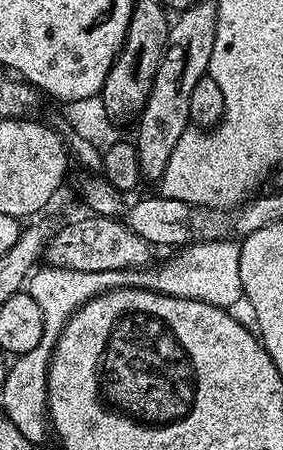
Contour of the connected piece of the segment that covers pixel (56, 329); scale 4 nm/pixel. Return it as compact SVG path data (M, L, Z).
M197 239L180 250L173 261L173 269L161 269L158 273L149 271L103 271L102 273L84 273L70 269L38 268L27 282L27 293L39 303L43 335L41 344L52 347L59 339L61 329L69 321L70 315L78 307L90 301L98 293L118 287L123 289L155 289L163 295L195 299L203 303L218 305L229 309L238 300L242 300L241 279L239 277L239 257L241 246L237 241L219 241L220 239Z

